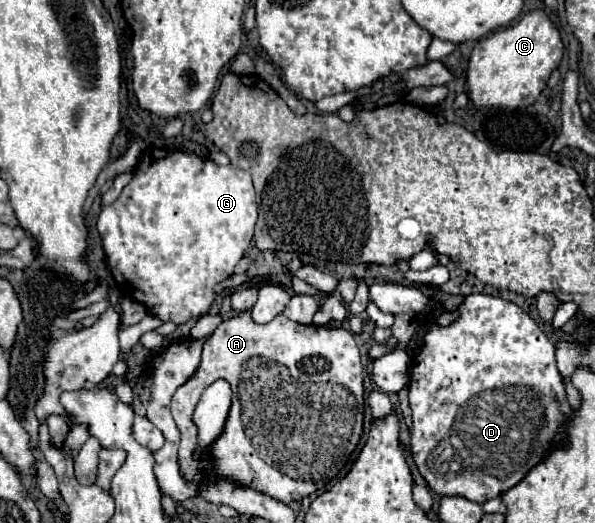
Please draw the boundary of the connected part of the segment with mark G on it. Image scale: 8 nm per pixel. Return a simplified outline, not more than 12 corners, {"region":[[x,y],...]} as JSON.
{"region":[[143,153],[97,229],[121,291],[181,325],[253,239],[247,171]]}

